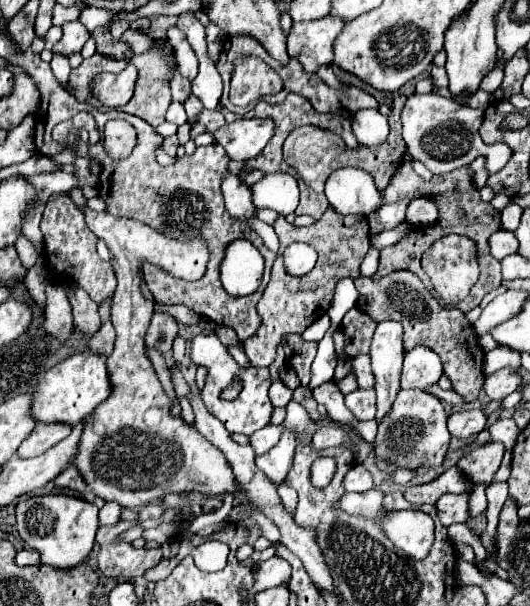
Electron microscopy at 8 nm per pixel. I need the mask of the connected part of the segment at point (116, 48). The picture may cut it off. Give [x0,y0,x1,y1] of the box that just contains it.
[91,27,135,61]

